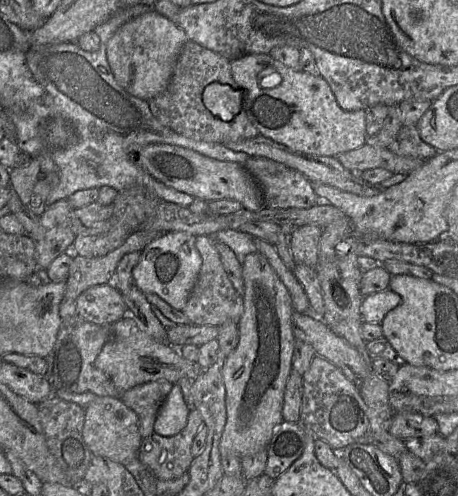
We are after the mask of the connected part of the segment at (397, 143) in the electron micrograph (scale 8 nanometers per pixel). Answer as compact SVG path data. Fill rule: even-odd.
M402 125L388 149L399 156L421 160L428 160L438 152L421 139L416 125Z

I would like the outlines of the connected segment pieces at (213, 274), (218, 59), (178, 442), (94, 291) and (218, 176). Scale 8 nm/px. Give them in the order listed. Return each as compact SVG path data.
M198 235L195 247L201 255L202 265L197 281L182 312L192 325L210 325L219 327L227 321L237 321L243 313L243 297L229 280L212 235Z
M189 40L177 58L173 75L167 87L149 100L150 111L164 126L197 141L226 144L260 135L243 109L230 121L216 117L207 109L203 103L202 95L205 87L213 82L229 85L233 89L239 87L232 77L230 60Z
M191 408L185 427L176 435L165 437L154 432L143 438L137 458L159 480L180 477L191 465L191 445L203 424L200 412Z
M112 282L92 286L75 300L77 314L94 324L113 324L128 313L127 305Z
M163 143L141 147L135 152L134 160L143 171L154 179L194 198L207 202L234 200L248 211L258 211L265 207L258 183L241 164L219 161L187 148Z

